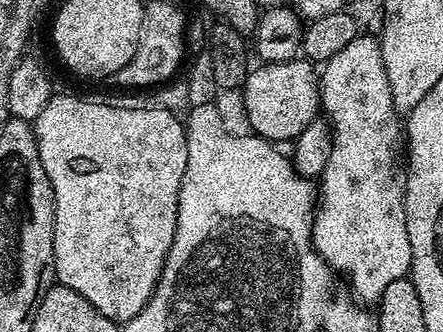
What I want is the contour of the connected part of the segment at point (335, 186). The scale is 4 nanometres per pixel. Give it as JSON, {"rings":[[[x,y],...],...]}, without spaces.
{"rings":[[[361,34],[356,36],[354,42],[350,42],[350,46],[346,46],[346,50],[334,54],[327,60],[325,68],[328,69],[322,72],[322,88],[325,93],[336,92],[333,94],[332,100],[337,105],[332,104],[329,108],[327,105],[326,108],[326,112],[329,112],[327,115],[330,117],[334,135],[332,137],[330,158],[326,162],[324,173],[318,177],[318,207],[312,221],[312,247],[327,262],[333,273],[340,275],[341,272],[348,279],[348,284],[352,287],[353,292],[351,292],[351,295],[357,301],[372,306],[379,301],[380,296],[386,290],[386,286],[390,286],[390,282],[395,280],[405,279],[409,275],[412,266],[412,251],[410,250],[410,238],[406,234],[406,206],[404,205],[408,169],[406,167],[406,144],[402,139],[402,116],[392,104],[392,91],[384,73],[380,42],[375,35],[367,36],[367,34]]]}

